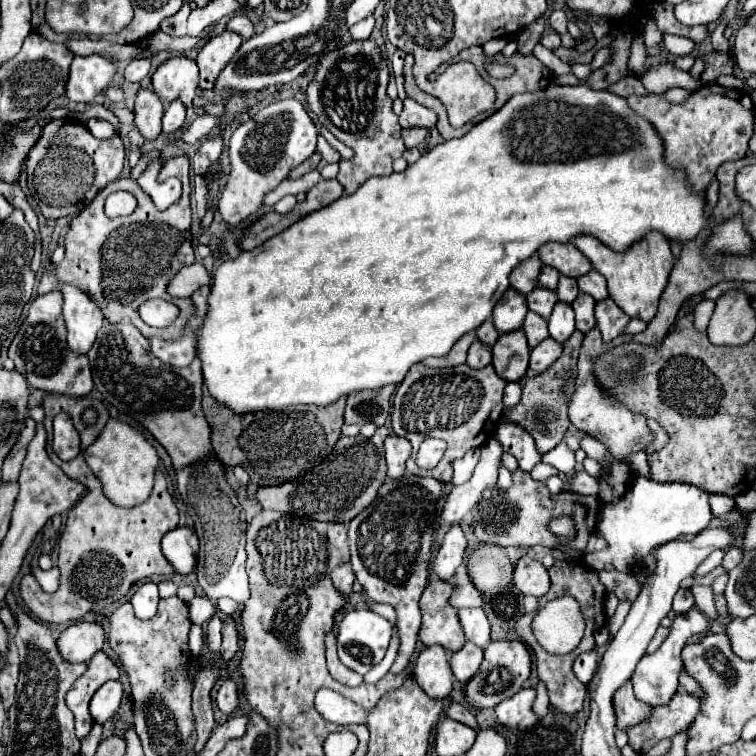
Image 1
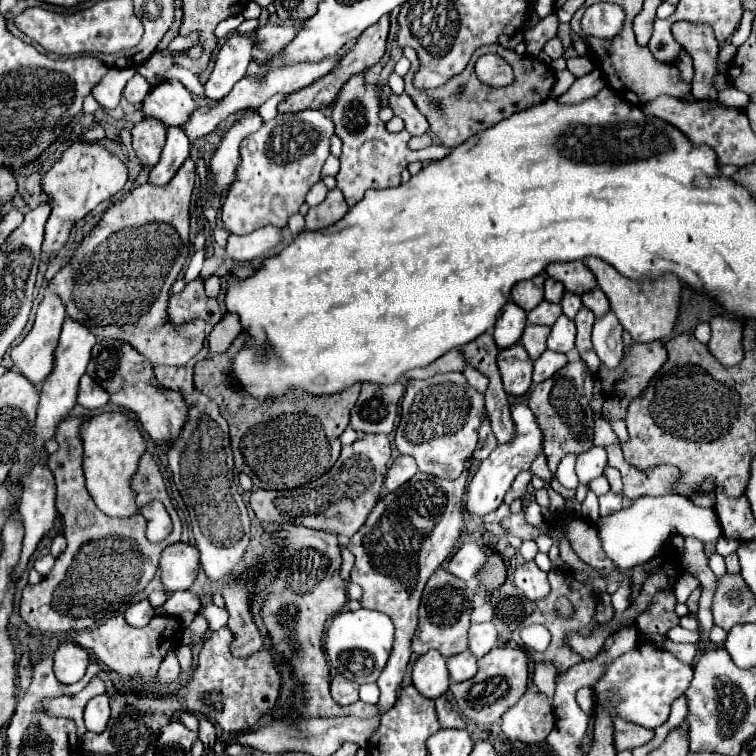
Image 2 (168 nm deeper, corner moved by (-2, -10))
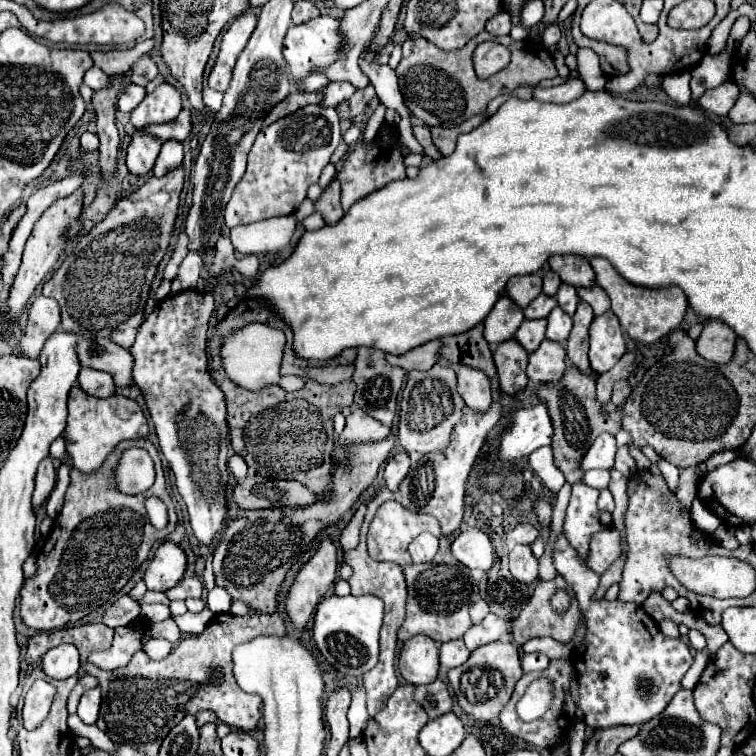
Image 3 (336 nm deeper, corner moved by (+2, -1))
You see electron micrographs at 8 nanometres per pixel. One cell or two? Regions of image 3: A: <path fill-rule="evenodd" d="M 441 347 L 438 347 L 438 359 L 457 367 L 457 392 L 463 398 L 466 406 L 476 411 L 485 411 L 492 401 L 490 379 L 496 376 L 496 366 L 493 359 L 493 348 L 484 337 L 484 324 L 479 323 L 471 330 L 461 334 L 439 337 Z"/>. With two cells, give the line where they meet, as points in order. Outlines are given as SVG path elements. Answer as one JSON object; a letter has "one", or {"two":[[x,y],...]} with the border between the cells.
{"A":{"two":[[456,366],[463,364],[479,369],[489,379]]}}

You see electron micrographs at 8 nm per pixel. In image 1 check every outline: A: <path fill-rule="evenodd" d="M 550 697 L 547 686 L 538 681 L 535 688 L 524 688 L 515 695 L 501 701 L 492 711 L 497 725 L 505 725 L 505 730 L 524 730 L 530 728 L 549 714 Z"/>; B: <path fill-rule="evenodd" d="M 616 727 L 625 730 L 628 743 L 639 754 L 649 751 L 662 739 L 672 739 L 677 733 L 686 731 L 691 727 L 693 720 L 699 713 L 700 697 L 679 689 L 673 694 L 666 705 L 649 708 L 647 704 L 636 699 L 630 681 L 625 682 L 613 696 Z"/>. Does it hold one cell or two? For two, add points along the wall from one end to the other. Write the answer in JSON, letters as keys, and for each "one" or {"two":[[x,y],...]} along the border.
{"A":{"two":[[535,688],[532,709],[539,718]]},"B":{"two":[[650,708],[650,714],[644,721],[625,730]]}}

